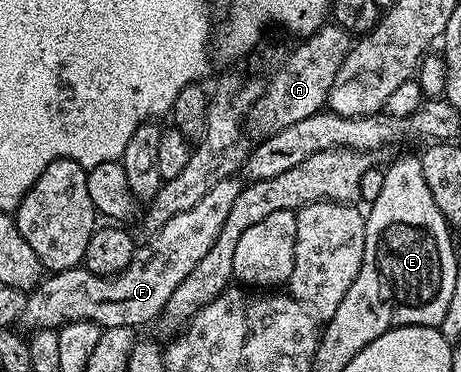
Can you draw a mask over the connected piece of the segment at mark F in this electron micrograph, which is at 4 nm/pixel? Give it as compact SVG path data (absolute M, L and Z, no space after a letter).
M236 177L223 178L213 186L189 212L181 212L181 216L173 216L165 228L161 228L157 233L150 235L146 240L147 243L140 245L136 249L133 260L125 267L120 274L106 275L94 274L89 272L82 265L73 267L71 270L61 270L44 277L34 290L27 294L27 307L23 313L22 325L28 326L28 331L34 332L39 330L55 330L65 322L96 322L98 326L104 328L121 328L129 326L140 328L146 322L154 323L159 315L163 313L165 304L169 296L201 264L201 256L213 248L213 240L217 240L220 235L221 227L225 224L225 219L229 216L229 211L233 208L233 203L237 200L242 190L242 183L236 181Z

